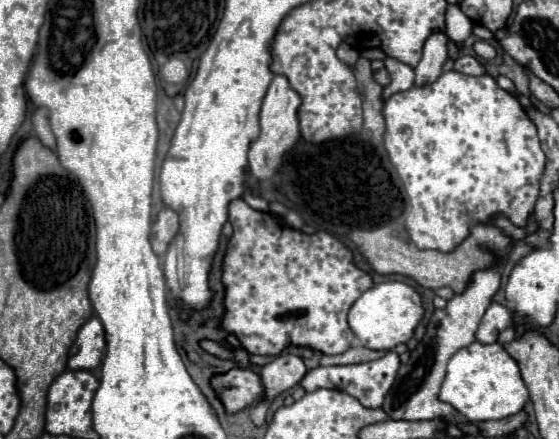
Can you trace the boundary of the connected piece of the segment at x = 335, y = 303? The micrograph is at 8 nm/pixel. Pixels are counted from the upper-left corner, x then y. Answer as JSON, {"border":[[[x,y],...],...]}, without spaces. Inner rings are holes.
{"border":[[[241,197],[229,203],[229,223],[233,225],[233,235],[227,241],[223,257],[221,283],[225,287],[225,313],[221,327],[233,333],[251,355],[281,355],[289,345],[321,351],[323,355],[347,351],[353,343],[353,331],[347,325],[349,307],[373,287],[371,275],[355,265],[353,251],[327,231],[305,235],[287,227],[277,215],[251,209]]]}

